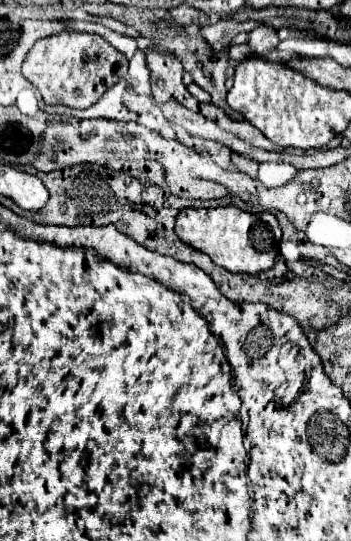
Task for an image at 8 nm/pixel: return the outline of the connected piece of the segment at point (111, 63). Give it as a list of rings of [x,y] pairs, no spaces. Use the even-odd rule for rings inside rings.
[[[62,32],[38,40],[28,52],[22,74],[32,82],[46,104],[62,104],[70,108],[92,106],[110,86],[126,76],[128,60],[122,52],[114,50],[106,40],[92,34]]]

